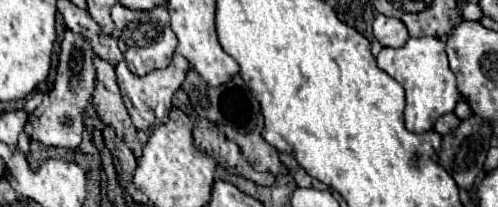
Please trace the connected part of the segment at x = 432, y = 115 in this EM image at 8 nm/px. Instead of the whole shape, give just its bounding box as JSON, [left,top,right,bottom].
[378,38,460,134]

